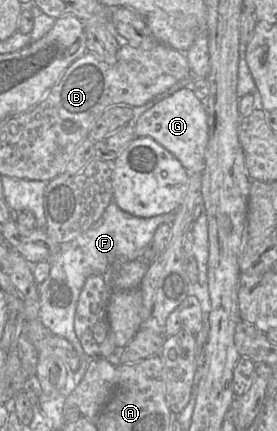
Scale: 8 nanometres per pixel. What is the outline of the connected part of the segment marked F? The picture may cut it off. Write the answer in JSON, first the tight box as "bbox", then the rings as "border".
{"bbox":[38,201,175,385],"border":[[[115,201],[105,209],[101,218],[87,231],[70,242],[59,246],[58,253],[51,260],[49,276],[38,285],[40,311],[39,319],[53,334],[65,338],[79,356],[80,364],[73,373],[75,385],[81,382],[92,358],[88,356],[74,330],[74,317],[81,290],[91,275],[108,275],[128,261],[143,259],[149,249],[159,225],[171,224],[175,212],[151,218],[140,218],[123,211]]]}

